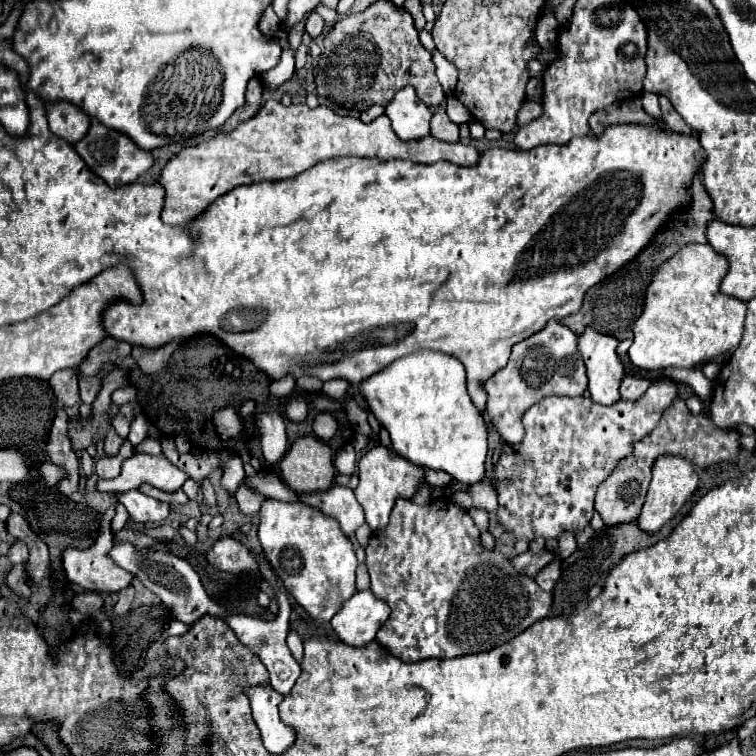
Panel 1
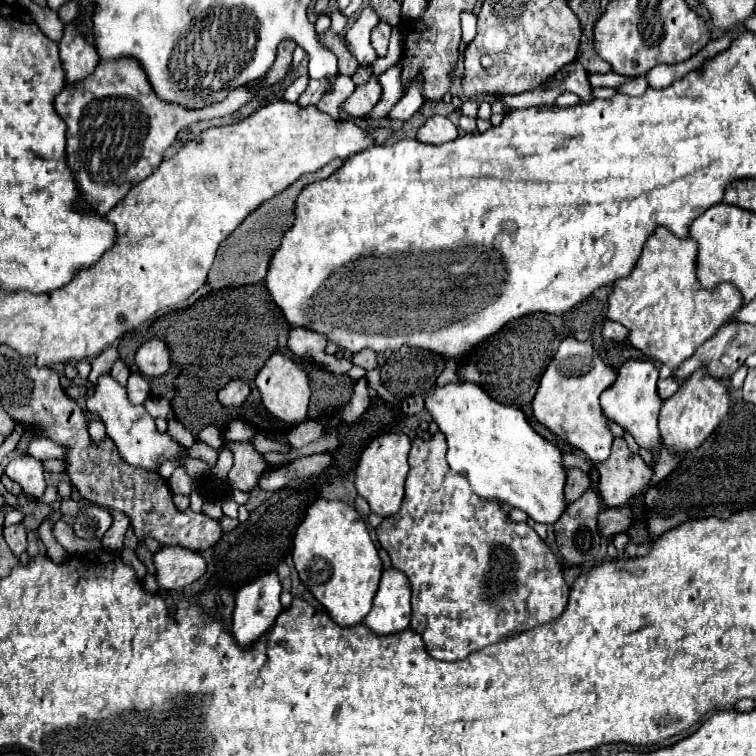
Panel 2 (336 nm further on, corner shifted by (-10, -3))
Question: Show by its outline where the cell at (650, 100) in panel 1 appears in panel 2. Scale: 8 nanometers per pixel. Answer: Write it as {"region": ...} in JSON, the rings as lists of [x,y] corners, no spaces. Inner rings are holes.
{"region":[[[636,78],[636,80],[630,80],[628,84],[620,86],[618,90],[620,90],[620,92],[624,92],[624,94],[632,94],[632,96],[642,96],[646,88],[648,88],[646,80],[644,80],[644,78]]]}

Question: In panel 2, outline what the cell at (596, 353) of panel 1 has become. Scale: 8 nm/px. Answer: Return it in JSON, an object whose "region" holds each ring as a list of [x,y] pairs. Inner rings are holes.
{"region":[[[626,360],[618,368],[616,382],[600,394],[602,412],[620,424],[624,430],[628,430],[638,446],[652,450],[656,444],[660,444],[660,432],[658,432],[658,412],[662,406],[662,400],[656,392],[656,380],[658,380],[658,368],[650,360]]]}

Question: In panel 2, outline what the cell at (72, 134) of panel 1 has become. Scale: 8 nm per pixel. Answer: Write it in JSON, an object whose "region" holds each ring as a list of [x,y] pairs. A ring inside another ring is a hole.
{"region":[[[74,22],[66,24],[64,36],[60,40],[60,62],[66,72],[66,84],[78,84],[86,80],[98,66],[96,50],[76,32]]]}

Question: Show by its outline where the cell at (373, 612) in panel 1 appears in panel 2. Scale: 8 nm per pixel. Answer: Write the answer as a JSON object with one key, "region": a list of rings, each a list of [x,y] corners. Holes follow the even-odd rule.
{"region":[[[396,568],[384,570],[364,626],[376,636],[396,634],[410,626],[410,614],[410,584],[406,576]]]}

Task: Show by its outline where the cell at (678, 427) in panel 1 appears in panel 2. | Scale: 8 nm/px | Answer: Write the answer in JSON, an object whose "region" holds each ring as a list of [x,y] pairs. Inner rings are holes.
{"region":[[[622,438],[612,444],[610,458],[598,466],[598,488],[606,506],[622,506],[636,498],[652,480],[652,466],[632,454]]]}

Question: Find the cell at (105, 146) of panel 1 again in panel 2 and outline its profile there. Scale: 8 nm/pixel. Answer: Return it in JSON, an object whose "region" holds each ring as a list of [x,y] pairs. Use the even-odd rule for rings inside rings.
{"region":[[[110,60],[100,62],[88,80],[64,86],[64,90],[56,96],[56,110],[68,126],[66,130],[68,164],[84,196],[84,204],[78,204],[78,208],[90,206],[100,214],[108,214],[128,194],[128,190],[134,184],[142,182],[158,168],[164,150],[176,140],[178,132],[202,120],[204,110],[188,110],[176,104],[162,102],[150,88],[152,86],[148,84],[146,76],[140,72],[140,66],[134,60]]]}

